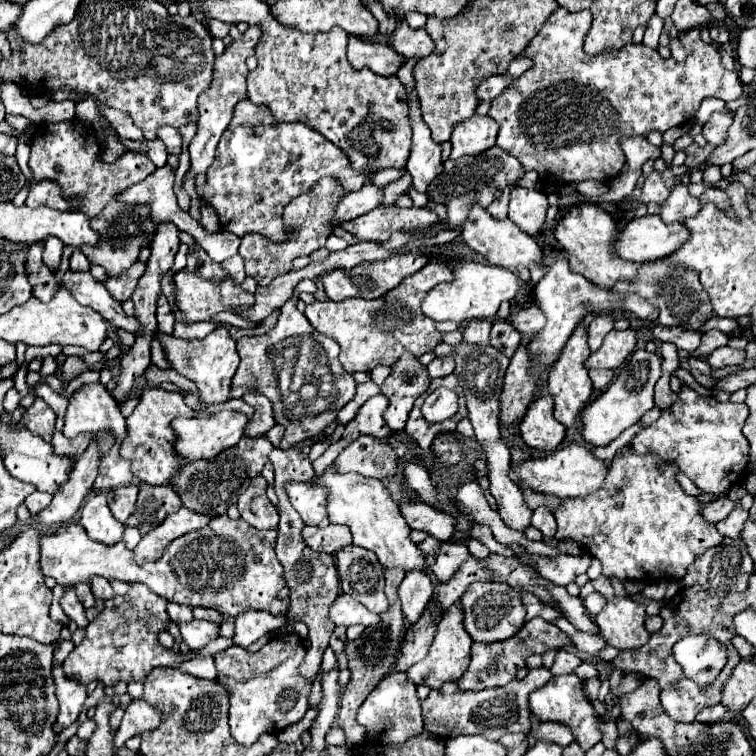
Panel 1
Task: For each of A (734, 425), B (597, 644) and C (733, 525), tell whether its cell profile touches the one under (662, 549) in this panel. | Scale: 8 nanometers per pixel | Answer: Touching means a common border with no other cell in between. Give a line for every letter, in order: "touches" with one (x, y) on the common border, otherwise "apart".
A: touches (670, 461)
B: apart
C: touches (719, 531)

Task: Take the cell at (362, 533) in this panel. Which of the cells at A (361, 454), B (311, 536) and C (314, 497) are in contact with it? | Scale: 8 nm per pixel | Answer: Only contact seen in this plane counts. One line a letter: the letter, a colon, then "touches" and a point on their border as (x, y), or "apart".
A: touches (355, 472)
B: touches (347, 527)
C: touches (326, 499)

